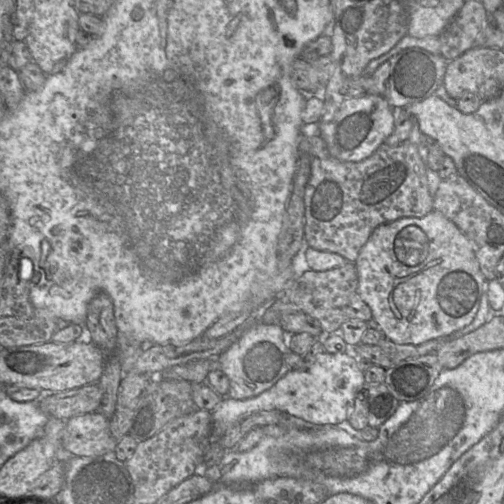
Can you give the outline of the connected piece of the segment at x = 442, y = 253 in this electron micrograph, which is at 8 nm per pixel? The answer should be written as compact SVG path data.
M435 210L422 218L400 218L378 226L361 248L354 265L358 277L357 293L370 308L372 318L378 325L378 330L382 332L386 339L397 344L420 345L432 339L446 339L451 337L454 333L463 329L473 321L480 306L482 294L485 292L487 285L487 280L480 270L479 262L476 259L470 241L453 222Z

